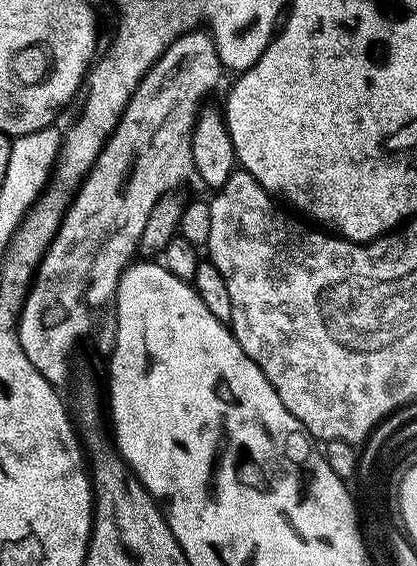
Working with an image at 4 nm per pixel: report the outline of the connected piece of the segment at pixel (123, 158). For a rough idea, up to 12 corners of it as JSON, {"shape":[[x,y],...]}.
{"shape":[[179,38],[55,236],[21,314],[54,386],[59,332],[111,314],[114,274],[195,166],[192,113],[222,79]]}

